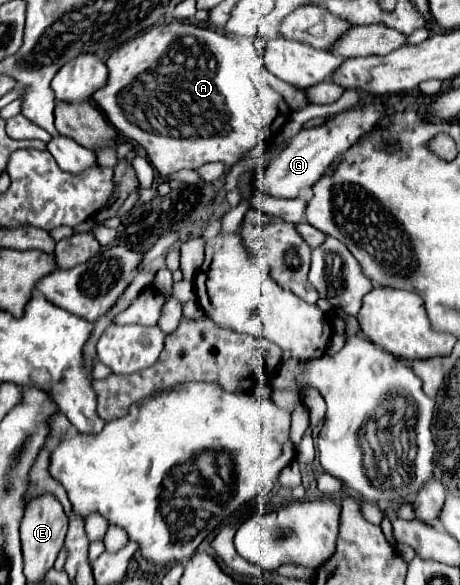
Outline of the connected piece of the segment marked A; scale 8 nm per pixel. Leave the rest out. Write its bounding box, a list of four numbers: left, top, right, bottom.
[93,22,289,176]

